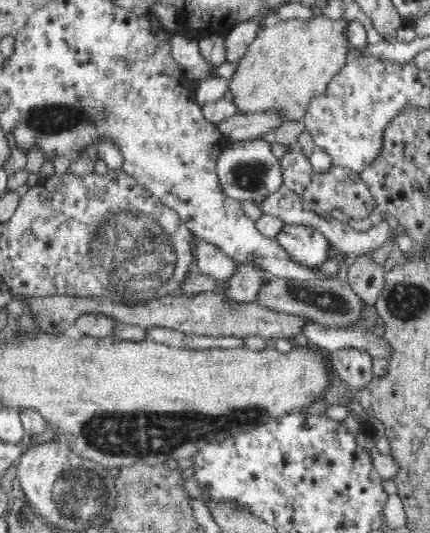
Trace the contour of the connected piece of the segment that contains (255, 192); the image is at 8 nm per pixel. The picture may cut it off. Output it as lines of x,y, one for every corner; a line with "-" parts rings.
262,138
231,143
231,147
222,151
216,161
216,173
220,178
225,194
240,202
249,200
260,206
269,193
275,193
283,186
279,159
271,154
271,144

